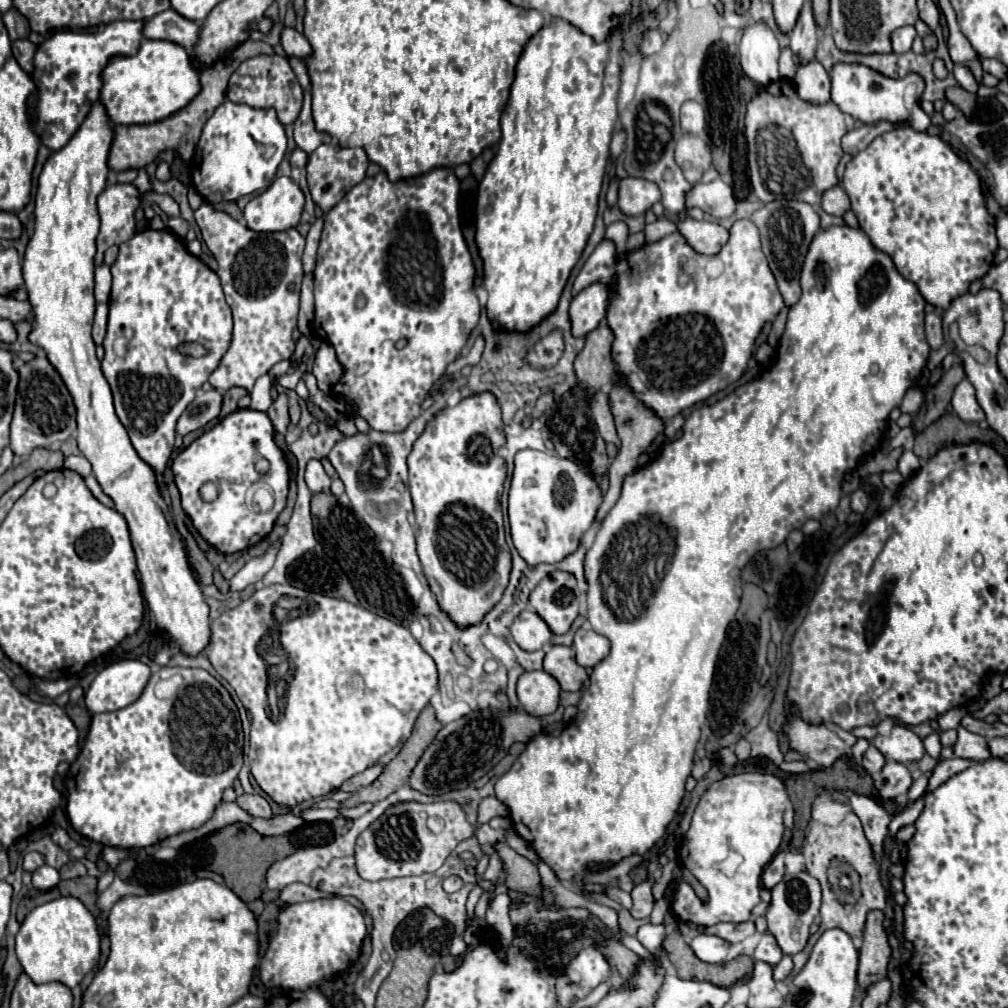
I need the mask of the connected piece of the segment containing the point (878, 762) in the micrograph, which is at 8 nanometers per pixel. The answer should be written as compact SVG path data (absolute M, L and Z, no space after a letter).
M870 745L868 749L866 749L866 753L864 753L864 757L862 757L862 765L864 765L864 769L868 771L868 773L876 773L876 771L880 771L880 767L884 767L884 755L880 755L880 751L874 747L874 745Z

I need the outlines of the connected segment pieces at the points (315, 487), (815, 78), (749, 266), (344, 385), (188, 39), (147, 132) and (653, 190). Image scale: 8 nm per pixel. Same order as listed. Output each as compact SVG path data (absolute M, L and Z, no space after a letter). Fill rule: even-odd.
M310 459L306 467L306 483L312 493L330 493L330 477L326 475L322 463L318 459Z
M816 61L798 63L794 85L798 89L798 95L802 99L808 99L810 103L826 103L828 99L828 71Z
M738 219L738 225L730 227L730 239L714 257L696 255L696 251L692 251L692 247L680 239L680 233L672 233L662 241L644 247L646 249L632 251L614 261L614 243L604 239L580 269L572 295L580 293L594 281L610 283L612 273L618 273L618 293L610 295L608 305L608 325L614 331L612 357L618 365L618 371L628 377L628 385L632 387L634 395L654 409L662 419L672 419L682 409L708 399L720 373L746 367L760 329L764 323L776 319L784 307L784 299L768 267L766 255L762 253L758 229L750 219Z
M438 167L432 169L424 175L410 177L408 181L388 181L386 173L380 171L374 177L366 177L362 183L352 187L342 201L332 207L326 217L324 217L324 229L318 245L318 259L316 259L316 269L314 269L314 299L316 299L316 313L314 313L314 325L312 331L314 335L322 337L328 341L338 355L338 361L344 367L342 379L332 387L332 395L344 397L346 401L352 403L352 415L362 415L368 425L376 431L404 431L416 415L420 415L420 403L426 399L428 389L436 383L436 379L446 371L448 363L452 363L464 349L470 331L476 327L478 317L480 317L480 303L474 293L474 277L476 277L476 267L472 263L470 249L464 241L462 229L460 229L460 213L458 213L458 193L460 193L460 181L454 175L454 169L448 167ZM400 339L406 339L406 345L402 349L396 349L396 343Z
M168 9L160 15L154 15L152 19L146 19L144 27L142 27L144 37L166 39L166 41L182 45L184 49L188 49L188 47L192 47L192 43L196 43L196 31L200 31L200 25L184 19L182 15L178 15L172 9Z
M244 41L240 47L236 47L232 53L228 53L226 57L220 59L220 63L214 63L212 67L204 69L200 73L200 93L186 105L182 107L180 111L172 113L170 117L162 119L162 121L156 121L156 123L148 123L148 125L112 125L114 129L114 141L112 141L112 147L110 147L110 155L108 155L108 167L112 171L126 171L126 169L140 169L140 167L146 167L148 163L152 163L156 159L156 155L164 149L174 149L180 153L180 157L184 161L190 161L192 155L194 155L194 149L196 149L196 143L200 139L200 131L206 123L206 119L214 113L214 109L222 103L224 99L224 91L226 91L226 85L228 85L228 79L230 75L236 71L236 67L250 59L250 57L256 57L256 55L270 55L272 53L272 47L264 41Z
M622 179L618 191L618 207L624 215L636 217L646 213L654 203L662 201L662 193L658 185L648 183L644 179Z

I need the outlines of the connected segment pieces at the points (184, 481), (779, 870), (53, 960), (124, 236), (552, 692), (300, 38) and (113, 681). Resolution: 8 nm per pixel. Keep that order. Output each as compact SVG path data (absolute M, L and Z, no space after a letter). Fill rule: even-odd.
M236 409L226 415L216 427L202 433L190 447L180 451L180 455L172 463L174 481L182 495L182 507L190 515L198 533L214 545L220 553L236 553L248 549L262 541L274 527L278 513L286 505L288 483L290 483L290 467L284 453L274 443L274 427L266 413L254 409ZM260 453L270 461L270 471L266 475L256 473L254 455ZM264 479L274 491L274 507L268 513L254 513L246 507L246 491L252 483ZM206 481L214 481L220 487L220 495L216 501L206 503L200 497L200 487Z
M776 853L774 859L762 871L762 885L772 889L784 877L784 853Z
M76 897L48 901L32 909L24 919L16 935L16 955L34 983L60 981L68 987L76 987L100 959L100 931L96 917Z
M108 185L98 195L98 213L100 213L100 235L96 239L98 253L94 257L96 265L102 265L104 251L112 245L128 241L136 233L134 211L140 205L140 193L134 185Z
M524 671L518 677L516 693L524 711L536 717L554 713L560 703L560 685L546 671Z
M284 27L280 31L280 43L282 43L282 47L284 47L288 57L306 59L308 51L312 51L308 39L302 33L298 33L296 29L292 29L292 27Z
M116 661L102 669L90 683L84 699L92 713L116 711L134 703L150 679L150 667L142 661Z

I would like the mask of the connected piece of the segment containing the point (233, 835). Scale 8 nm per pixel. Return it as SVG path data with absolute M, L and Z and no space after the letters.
M234 823L234 825L228 825L228 827L220 829L220 831L216 831L214 835L210 835L210 843L214 847L214 861L212 861L210 869L214 873L222 875L226 885L236 895L240 895L240 899L244 899L246 903L250 903L250 901L254 901L254 899L258 899L262 895L268 867L276 859L284 859L294 851L288 835L262 837L246 823Z

